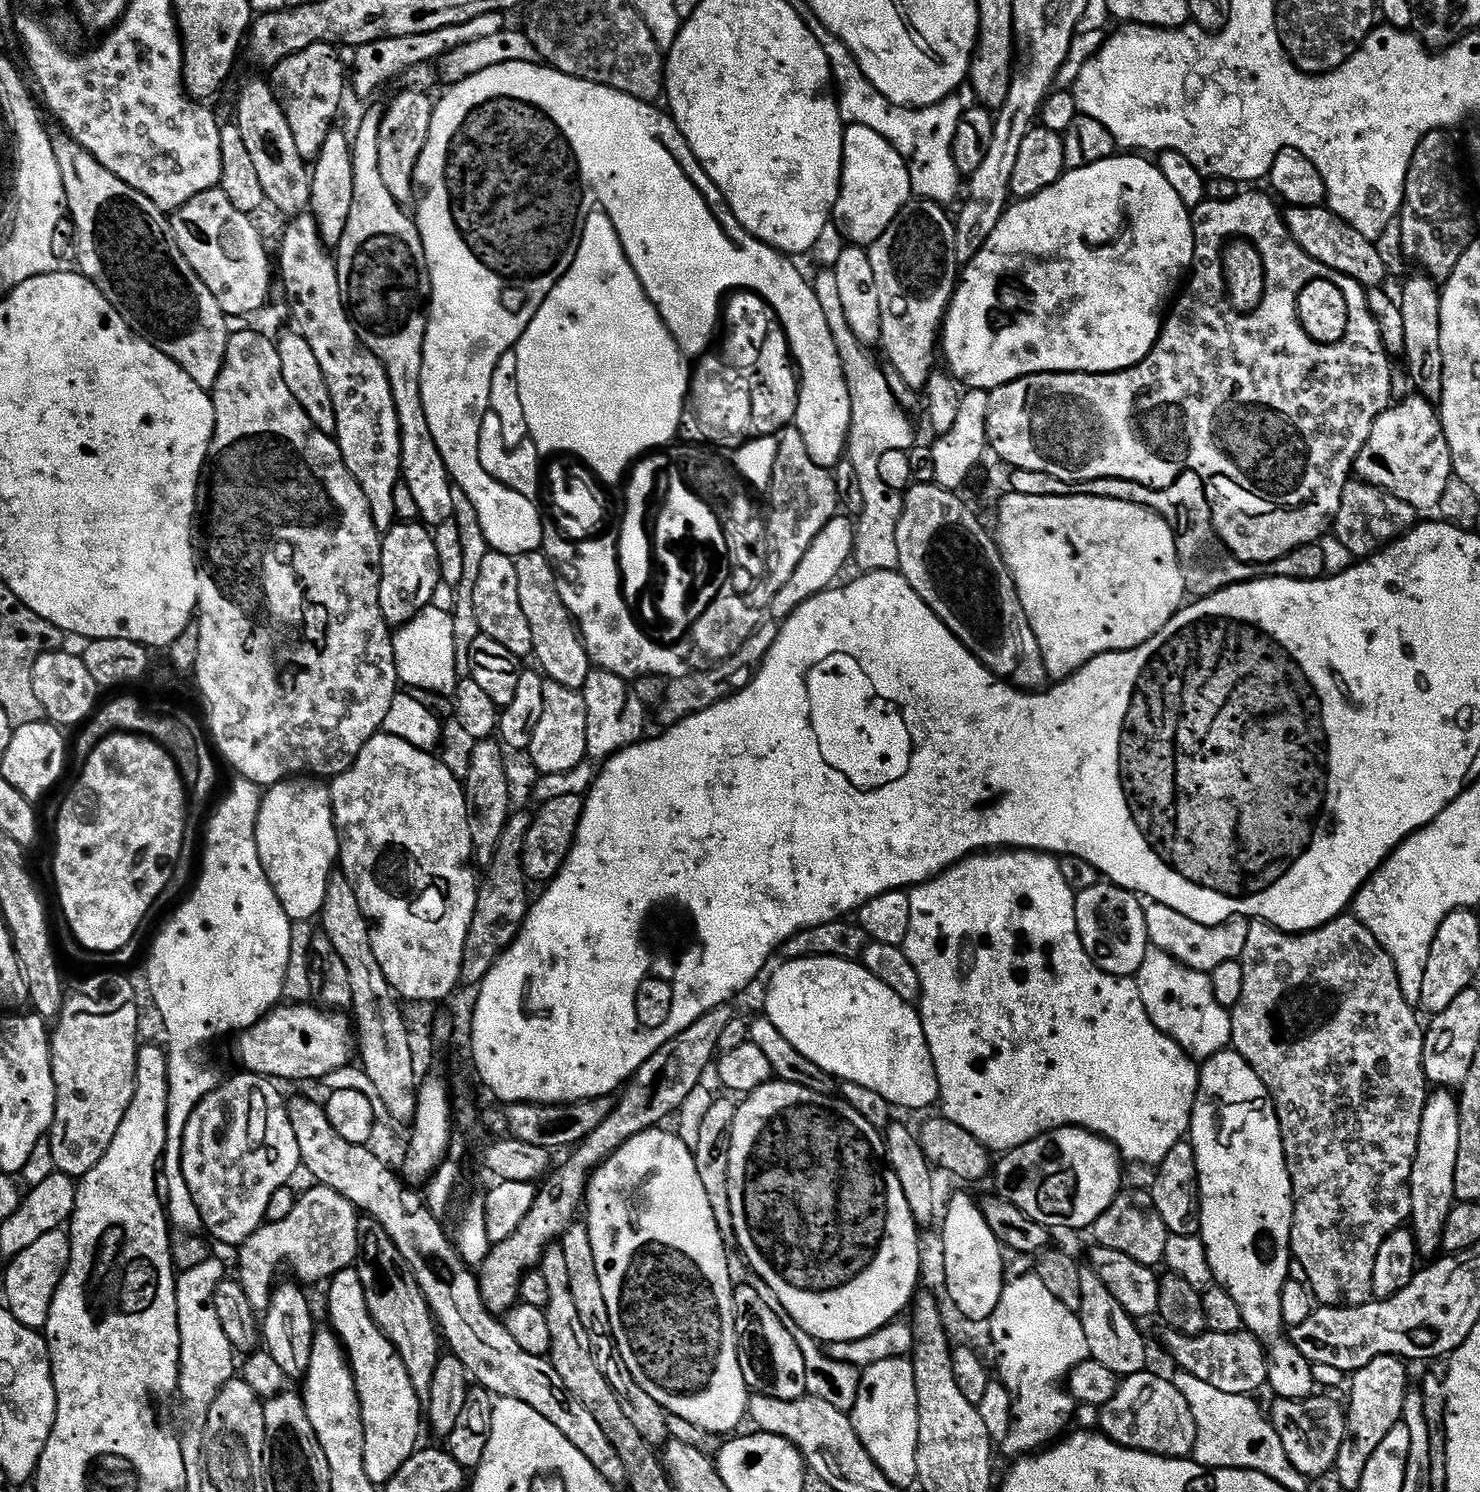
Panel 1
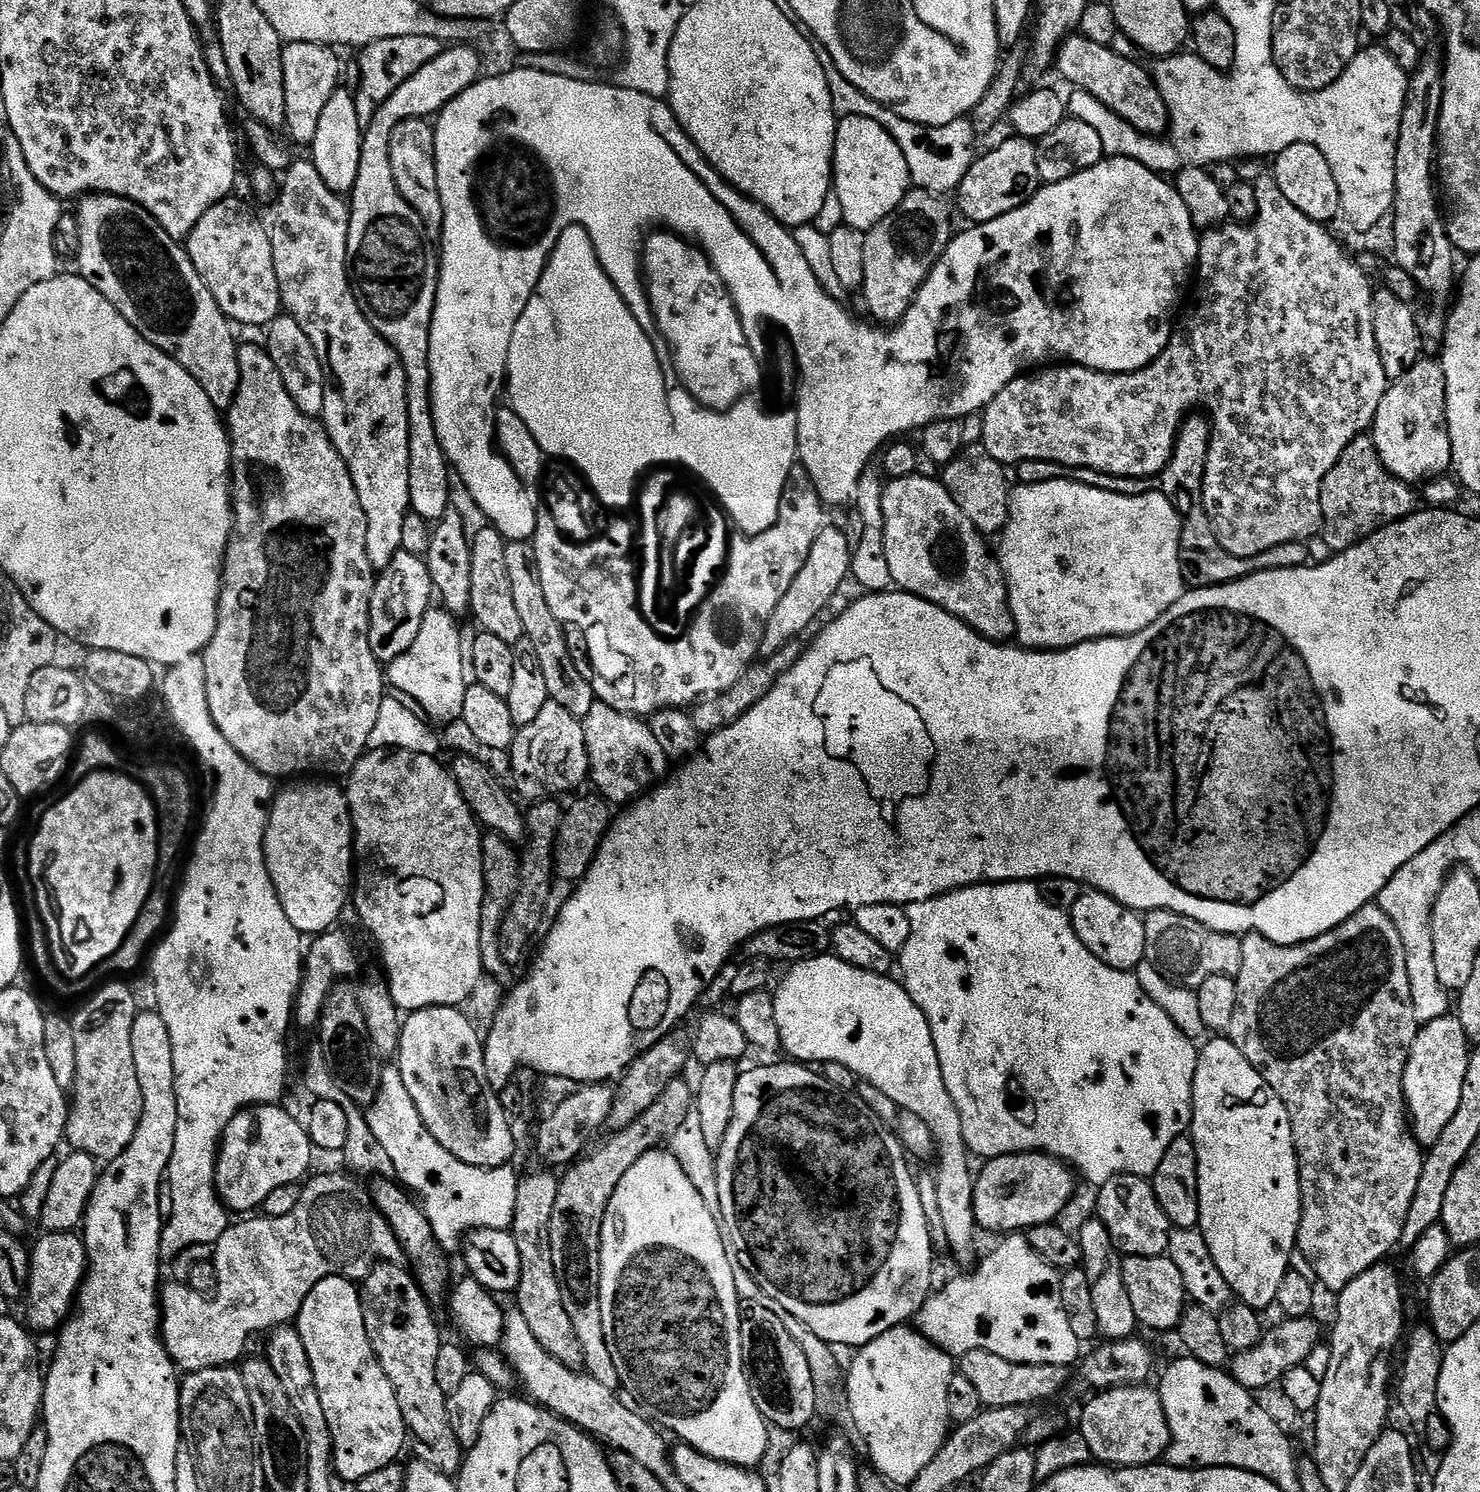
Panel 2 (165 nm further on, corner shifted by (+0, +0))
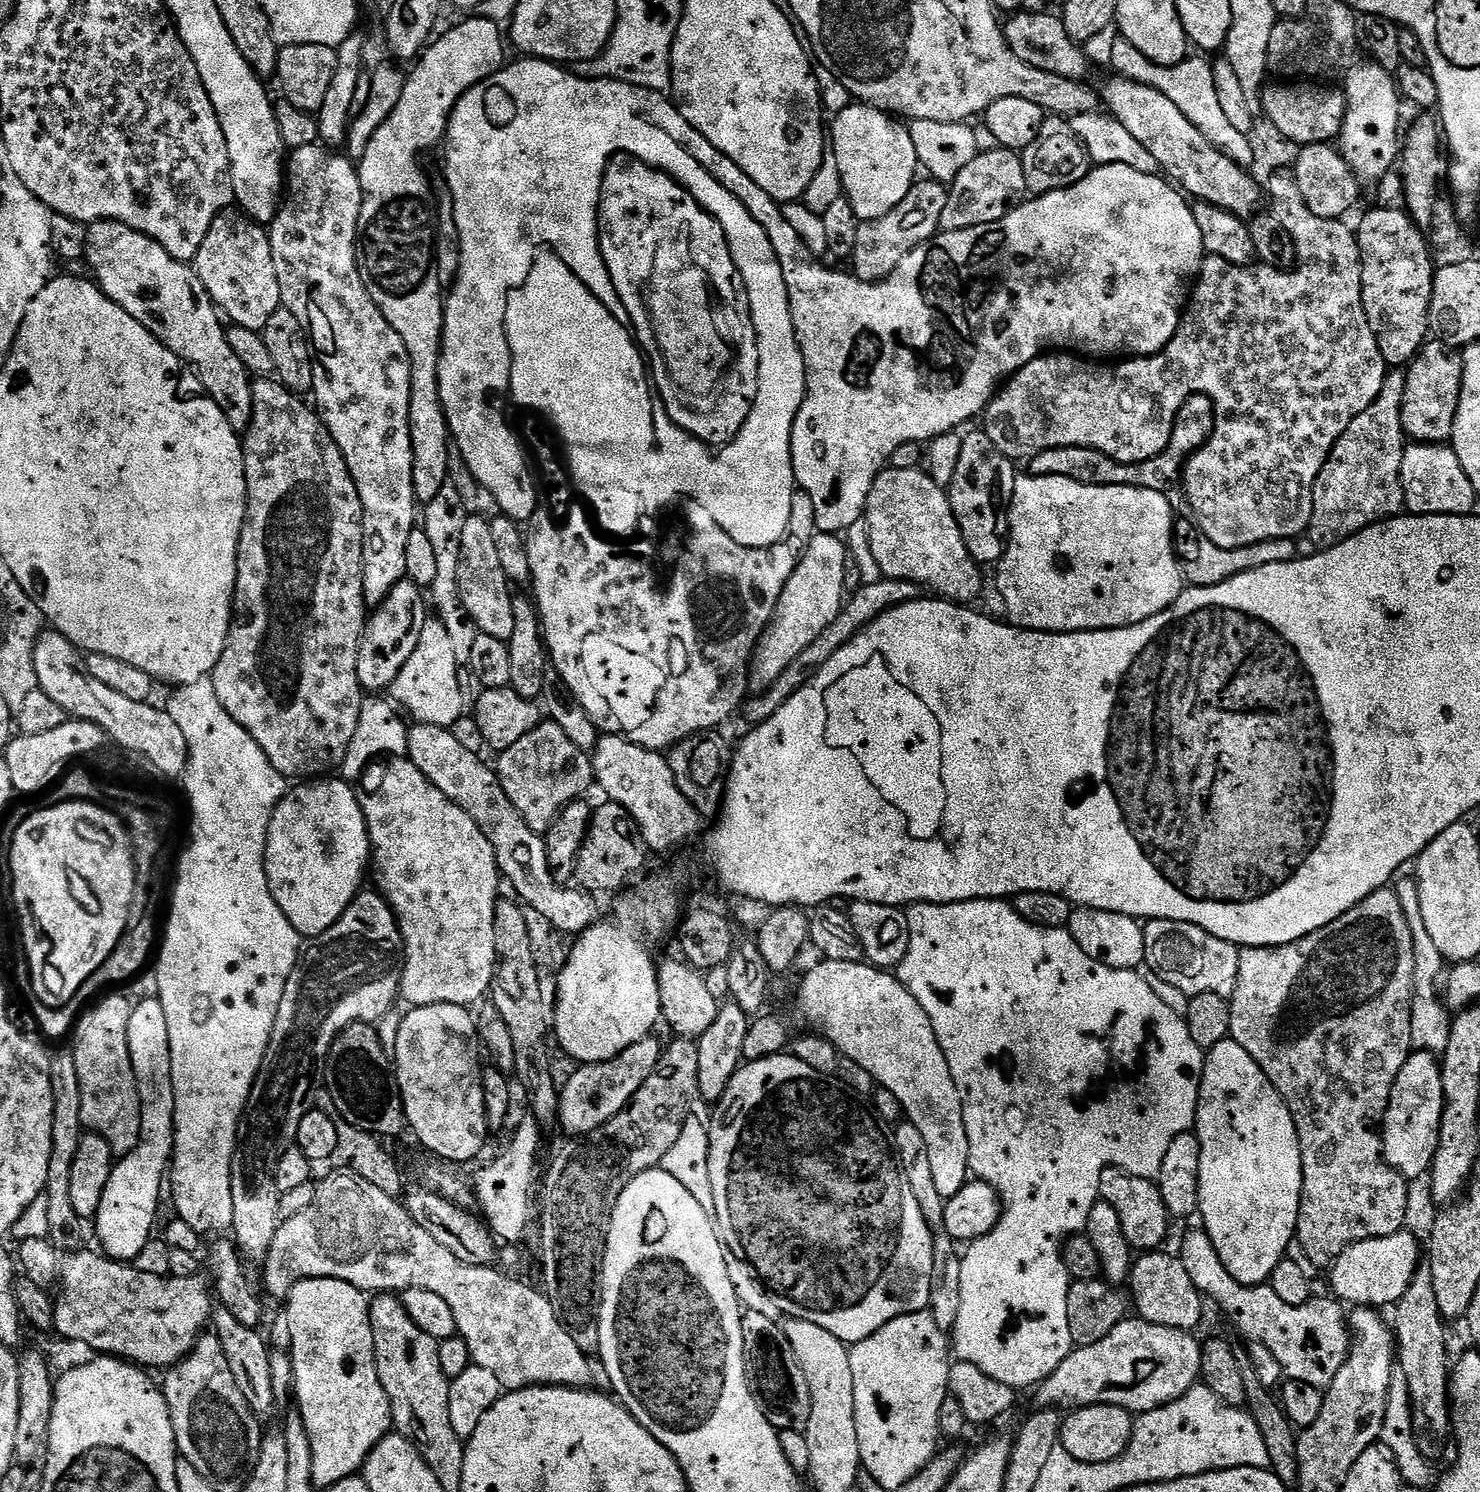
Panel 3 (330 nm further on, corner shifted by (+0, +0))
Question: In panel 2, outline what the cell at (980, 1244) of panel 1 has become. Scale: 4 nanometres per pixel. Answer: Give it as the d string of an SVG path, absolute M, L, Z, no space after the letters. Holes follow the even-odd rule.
M835 954L801 958L789 968L792 969L785 974L780 989L775 989L774 992L774 1018L778 1018L780 1048L788 1051L793 1061L808 1066L846 1066L846 1070L850 1070L863 1083L878 1086L882 1094L894 1098L897 1108L918 1114L918 1118L930 1126L930 1134L942 1153L939 1157L940 1165L934 1168L934 1175L938 1186L938 1208L942 1210L943 1225L947 1228L948 1248L956 1251L958 1259L970 1259L972 1235L978 1232L974 1210L973 1161L962 1134L962 1118L958 1118L958 1106L954 1106L954 1098L950 1098L950 1090L946 1090L946 1082L942 1078L942 1066L938 1062L938 1050L934 1050L934 1038L930 1034L930 1022L926 1014L918 1010L914 998L910 998L899 979L892 980L891 975L874 974L870 970L858 970L858 966L842 962Z

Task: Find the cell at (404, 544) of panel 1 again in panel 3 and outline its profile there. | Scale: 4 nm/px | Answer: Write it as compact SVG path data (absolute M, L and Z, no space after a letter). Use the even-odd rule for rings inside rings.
M407 578L400 580L390 590L390 594L375 605L376 612L367 617L364 633L360 639L358 650L358 682L361 689L372 694L380 694L391 689L394 678L398 678L398 670L406 666L406 658L414 654L414 646L418 646L418 634L422 634L422 626L430 619L426 610L426 596L414 581Z

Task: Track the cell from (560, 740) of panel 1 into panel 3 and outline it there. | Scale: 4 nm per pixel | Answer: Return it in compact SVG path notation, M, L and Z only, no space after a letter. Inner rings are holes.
M541 722L534 730L530 730L530 734L526 734L526 738L518 738L514 746L499 753L494 771L499 776L502 790L506 790L506 798L510 798L514 810L518 810L518 814L526 822L526 826L530 826L530 830L541 834L547 834L550 826L556 821L557 814L570 802L581 799L585 795L584 791L594 784L589 753L578 750L578 746L570 742L566 730L551 722Z

